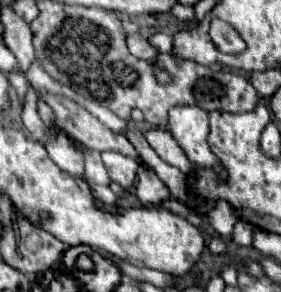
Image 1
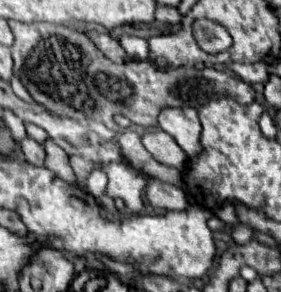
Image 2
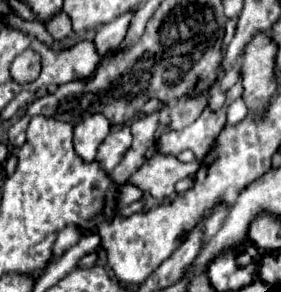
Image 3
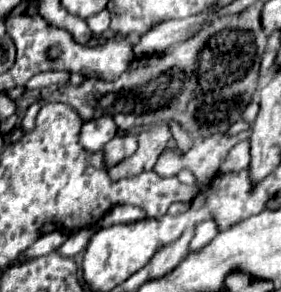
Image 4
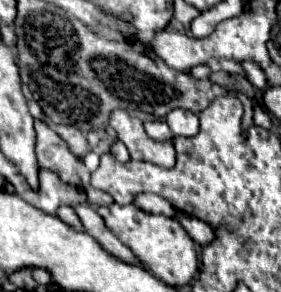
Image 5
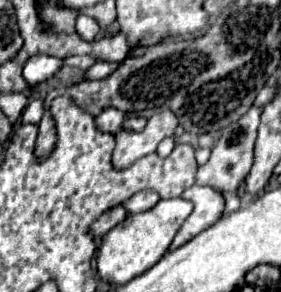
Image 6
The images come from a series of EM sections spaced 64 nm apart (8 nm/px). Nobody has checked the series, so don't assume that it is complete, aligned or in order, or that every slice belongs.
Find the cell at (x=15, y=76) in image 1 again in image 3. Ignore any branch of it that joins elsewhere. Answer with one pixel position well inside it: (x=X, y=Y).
(x=199, y=137)

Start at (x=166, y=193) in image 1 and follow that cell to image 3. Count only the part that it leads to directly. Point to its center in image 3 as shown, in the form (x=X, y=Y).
(x=128, y=195)

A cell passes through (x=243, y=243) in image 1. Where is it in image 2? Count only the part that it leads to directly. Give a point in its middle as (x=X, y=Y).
(x=242, y=234)

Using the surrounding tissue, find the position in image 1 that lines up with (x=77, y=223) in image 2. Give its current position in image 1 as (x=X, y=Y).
(x=70, y=206)

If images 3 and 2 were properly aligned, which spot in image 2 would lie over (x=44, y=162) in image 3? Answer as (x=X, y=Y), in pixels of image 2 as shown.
(x=232, y=132)

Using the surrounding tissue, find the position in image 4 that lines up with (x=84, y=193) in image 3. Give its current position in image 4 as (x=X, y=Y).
(x=75, y=188)

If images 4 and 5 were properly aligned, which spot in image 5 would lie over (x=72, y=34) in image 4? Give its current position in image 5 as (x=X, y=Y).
(x=211, y=23)

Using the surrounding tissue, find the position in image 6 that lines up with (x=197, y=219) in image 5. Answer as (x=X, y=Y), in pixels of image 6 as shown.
(x=95, y=216)

